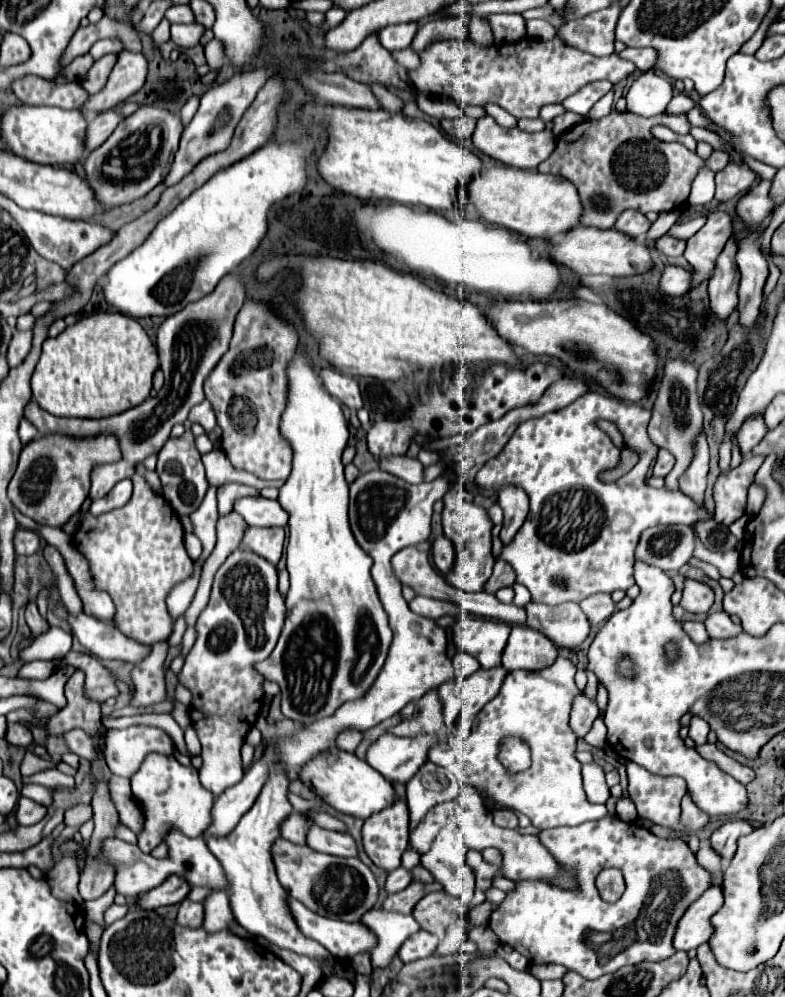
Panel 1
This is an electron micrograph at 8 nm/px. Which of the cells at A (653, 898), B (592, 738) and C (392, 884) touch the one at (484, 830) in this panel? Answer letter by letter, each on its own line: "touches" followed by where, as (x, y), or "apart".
A: touches (559, 868)
B: apart
C: apart

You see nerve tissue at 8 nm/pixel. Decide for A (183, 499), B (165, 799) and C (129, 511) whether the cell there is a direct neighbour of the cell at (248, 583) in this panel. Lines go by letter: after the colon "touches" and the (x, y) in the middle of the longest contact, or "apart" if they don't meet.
A: apart
B: touches (203, 785)
C: apart

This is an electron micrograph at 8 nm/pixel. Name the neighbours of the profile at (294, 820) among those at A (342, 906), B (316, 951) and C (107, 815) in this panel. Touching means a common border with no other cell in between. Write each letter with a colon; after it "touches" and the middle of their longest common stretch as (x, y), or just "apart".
A: touches (291, 841)
B: touches (282, 822)
C: apart

